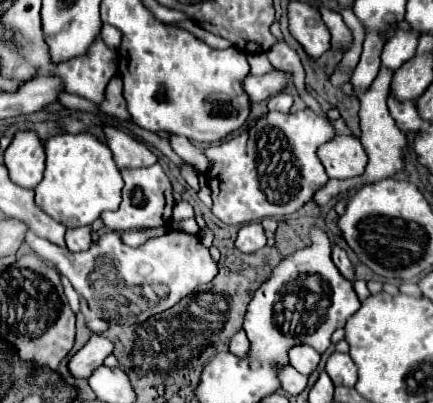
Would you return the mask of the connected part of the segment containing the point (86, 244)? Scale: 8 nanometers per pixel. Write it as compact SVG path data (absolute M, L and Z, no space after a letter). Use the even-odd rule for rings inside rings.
M82 226L66 232L66 248L70 252L84 252L90 248L90 244L92 244L90 226Z

